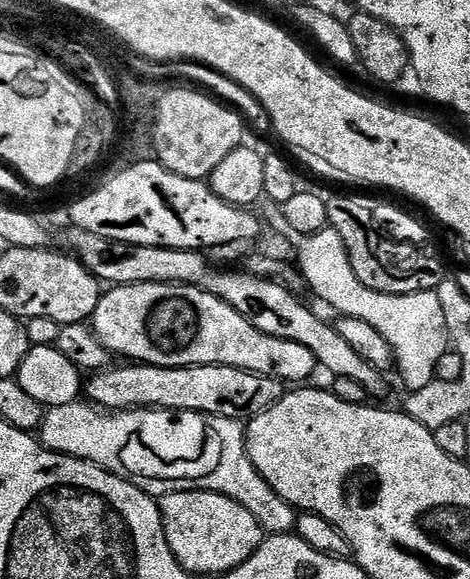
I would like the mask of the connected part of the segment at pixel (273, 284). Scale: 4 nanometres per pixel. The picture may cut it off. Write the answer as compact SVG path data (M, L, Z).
M73 226L67 227L65 247L81 262L93 276L106 286L117 286L120 284L187 284L193 288L204 290L220 302L232 306L236 314L248 318L260 334L268 334L272 338L284 338L284 342L300 342L300 346L308 346L312 350L312 358L319 369L331 372L334 378L352 378L352 382L360 382L364 386L367 397L382 396L386 392L386 376L378 372L352 346L348 346L348 341L338 333L337 327L333 323L325 324L304 301L298 296L293 296L288 289L274 278L264 276L254 276L249 270L242 272L221 272L218 268L213 268L205 260L203 253L189 248L157 248L156 246L140 246L139 244L125 244L116 242L112 238L100 238L100 234L88 234L88 230L80 230Z

